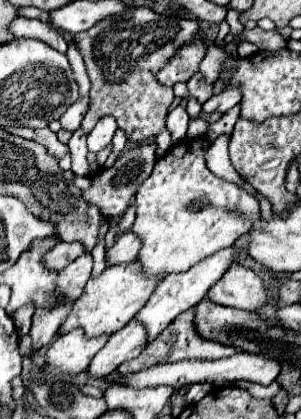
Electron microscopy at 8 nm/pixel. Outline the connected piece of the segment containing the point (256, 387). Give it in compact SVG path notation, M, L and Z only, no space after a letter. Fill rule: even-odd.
M245 381L245 387L247 387L247 391L253 393L253 397L257 397L257 399L273 399L273 397L281 391L281 385L279 385L277 381L273 381L273 383L267 385L267 387L263 387L263 385L259 385L259 383L247 383L247 381Z

